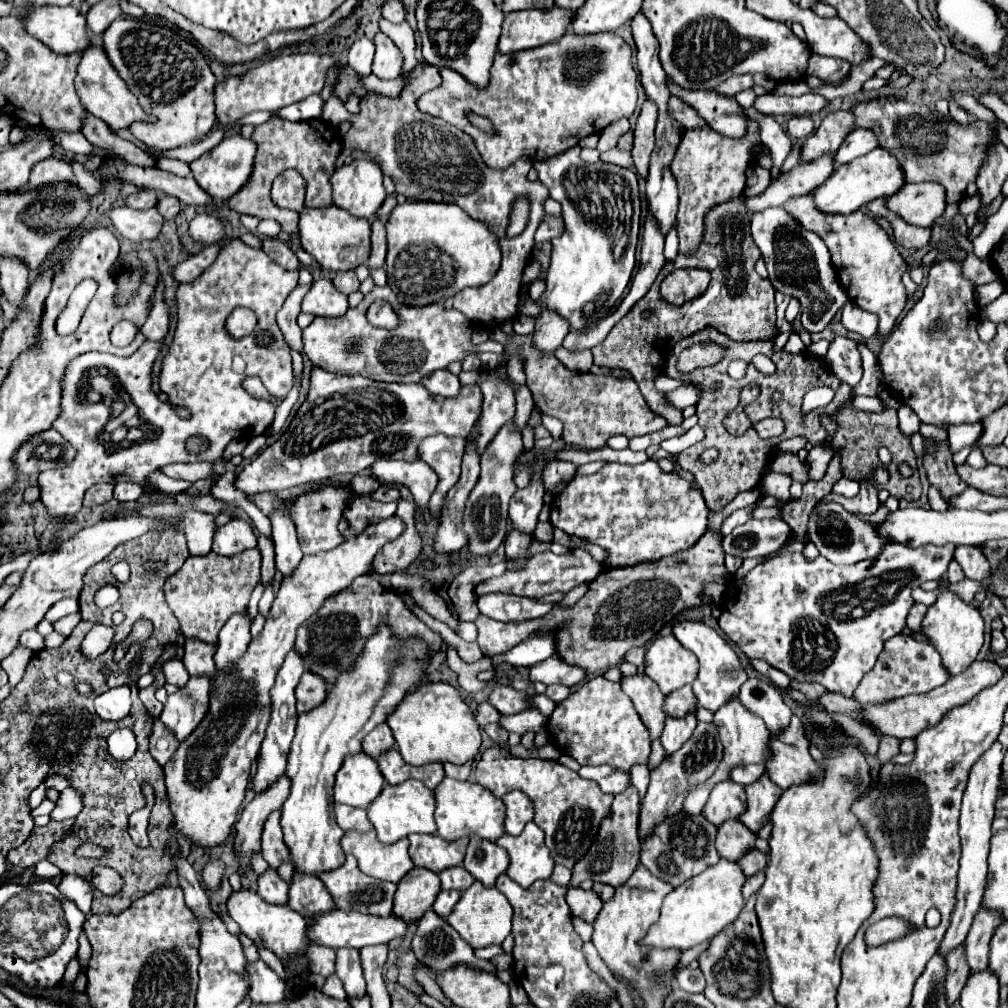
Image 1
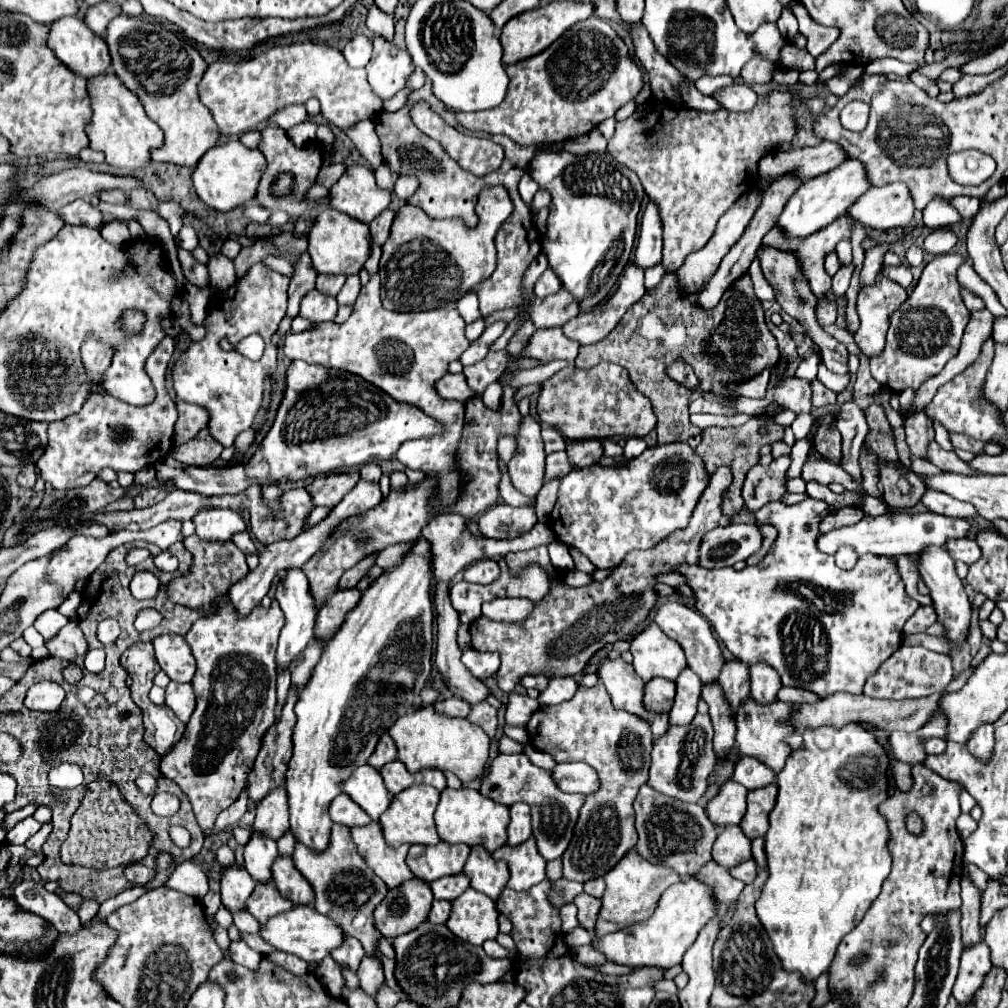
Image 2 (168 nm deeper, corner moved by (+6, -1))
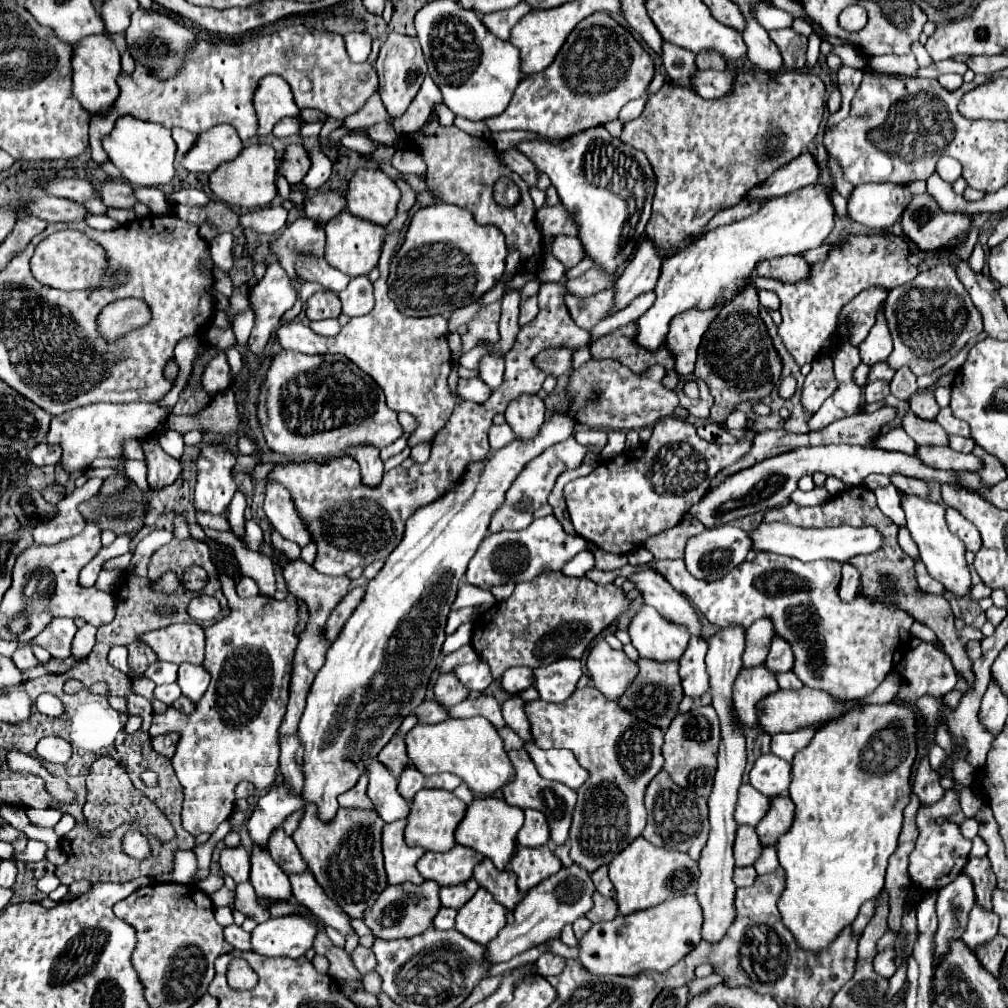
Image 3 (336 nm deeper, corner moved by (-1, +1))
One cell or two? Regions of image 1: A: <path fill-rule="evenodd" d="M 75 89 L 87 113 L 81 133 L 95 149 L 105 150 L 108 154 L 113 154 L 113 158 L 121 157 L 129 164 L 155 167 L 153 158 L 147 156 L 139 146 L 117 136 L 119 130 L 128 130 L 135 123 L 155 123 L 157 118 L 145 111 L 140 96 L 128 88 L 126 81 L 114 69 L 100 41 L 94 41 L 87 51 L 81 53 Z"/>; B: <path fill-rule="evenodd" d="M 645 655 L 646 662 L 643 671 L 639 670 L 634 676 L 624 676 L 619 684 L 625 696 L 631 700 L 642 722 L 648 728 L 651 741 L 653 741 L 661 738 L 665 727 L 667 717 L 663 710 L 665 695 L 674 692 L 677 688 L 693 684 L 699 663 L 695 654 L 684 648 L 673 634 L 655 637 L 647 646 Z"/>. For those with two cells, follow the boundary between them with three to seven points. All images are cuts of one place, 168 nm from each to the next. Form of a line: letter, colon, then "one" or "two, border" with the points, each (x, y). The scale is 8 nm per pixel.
A: two, border (87, 114), (91, 113), (98, 117), (116, 133)
B: two, border (642, 671), (655, 683), (665, 694)

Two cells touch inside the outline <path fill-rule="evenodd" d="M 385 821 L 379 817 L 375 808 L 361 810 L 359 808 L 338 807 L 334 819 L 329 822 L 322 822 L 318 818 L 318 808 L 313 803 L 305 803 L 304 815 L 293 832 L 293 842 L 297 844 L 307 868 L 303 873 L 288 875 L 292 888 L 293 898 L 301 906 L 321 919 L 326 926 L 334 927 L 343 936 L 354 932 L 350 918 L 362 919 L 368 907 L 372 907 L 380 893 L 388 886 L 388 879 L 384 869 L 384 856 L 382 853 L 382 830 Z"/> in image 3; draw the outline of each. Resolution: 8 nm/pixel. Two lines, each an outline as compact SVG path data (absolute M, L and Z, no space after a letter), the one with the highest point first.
M306 802L304 815L293 832L293 842L314 879L350 918L362 919L365 910L372 907L388 886L381 841L384 826L385 821L375 808L361 810L339 806L334 819L322 822L318 818L317 806Z
M306 868L303 873L294 873L288 877L291 881L292 901L304 906L315 918L321 919L326 926L334 927L334 930L340 931L343 936L354 932L350 917L322 891L311 870Z

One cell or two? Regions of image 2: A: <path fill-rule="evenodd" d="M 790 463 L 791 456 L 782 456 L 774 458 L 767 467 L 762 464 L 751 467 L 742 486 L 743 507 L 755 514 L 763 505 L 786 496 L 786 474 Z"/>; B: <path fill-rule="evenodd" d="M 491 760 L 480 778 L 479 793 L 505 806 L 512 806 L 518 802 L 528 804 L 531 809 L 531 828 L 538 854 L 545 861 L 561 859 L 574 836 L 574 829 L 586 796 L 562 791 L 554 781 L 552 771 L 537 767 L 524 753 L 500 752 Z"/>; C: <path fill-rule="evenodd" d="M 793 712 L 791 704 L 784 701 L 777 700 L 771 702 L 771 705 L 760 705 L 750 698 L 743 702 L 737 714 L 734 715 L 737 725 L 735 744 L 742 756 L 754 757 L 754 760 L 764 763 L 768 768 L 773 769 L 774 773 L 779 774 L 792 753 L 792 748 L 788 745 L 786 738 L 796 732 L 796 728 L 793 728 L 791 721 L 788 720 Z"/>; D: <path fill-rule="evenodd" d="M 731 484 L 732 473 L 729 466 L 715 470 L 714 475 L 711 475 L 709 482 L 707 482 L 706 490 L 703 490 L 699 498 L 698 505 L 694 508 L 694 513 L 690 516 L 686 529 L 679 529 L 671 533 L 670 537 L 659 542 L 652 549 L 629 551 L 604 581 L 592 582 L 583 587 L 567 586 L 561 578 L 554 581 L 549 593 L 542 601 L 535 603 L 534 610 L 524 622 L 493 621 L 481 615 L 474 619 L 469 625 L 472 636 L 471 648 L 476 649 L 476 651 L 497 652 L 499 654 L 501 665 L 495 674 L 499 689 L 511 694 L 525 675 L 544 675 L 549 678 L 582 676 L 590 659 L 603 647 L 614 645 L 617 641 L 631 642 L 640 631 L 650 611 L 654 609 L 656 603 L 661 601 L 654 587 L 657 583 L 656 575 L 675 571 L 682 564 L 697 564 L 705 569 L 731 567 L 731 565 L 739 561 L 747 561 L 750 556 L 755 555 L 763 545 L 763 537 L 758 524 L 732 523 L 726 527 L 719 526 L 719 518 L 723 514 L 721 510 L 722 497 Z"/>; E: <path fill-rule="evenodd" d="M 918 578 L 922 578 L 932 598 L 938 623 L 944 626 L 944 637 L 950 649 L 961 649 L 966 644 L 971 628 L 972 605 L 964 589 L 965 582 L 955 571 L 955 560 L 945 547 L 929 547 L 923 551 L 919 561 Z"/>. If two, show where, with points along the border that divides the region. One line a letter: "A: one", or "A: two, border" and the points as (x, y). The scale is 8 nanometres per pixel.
A: one
B: one
C: one
D: two, border (719, 526), (712, 528), (701, 539), (701, 543), (698, 546), (698, 563)
E: one

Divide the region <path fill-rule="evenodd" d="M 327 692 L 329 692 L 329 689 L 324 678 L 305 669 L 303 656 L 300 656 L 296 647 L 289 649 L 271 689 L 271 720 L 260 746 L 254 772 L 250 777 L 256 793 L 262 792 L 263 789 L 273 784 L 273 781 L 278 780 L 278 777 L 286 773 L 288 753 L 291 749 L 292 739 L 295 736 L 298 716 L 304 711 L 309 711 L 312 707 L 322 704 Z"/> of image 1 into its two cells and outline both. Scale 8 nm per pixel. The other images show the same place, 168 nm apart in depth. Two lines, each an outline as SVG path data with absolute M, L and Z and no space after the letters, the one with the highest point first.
M296 647L289 649L288 654L284 658L280 669L275 678L275 683L271 689L272 713L271 720L268 723L265 737L260 746L258 759L255 764L254 772L250 777L253 782L255 792L262 792L268 788L273 781L278 780L278 777L286 773L288 753L291 749L292 739L295 736L297 726L297 698L295 698L296 685L299 684L300 677L305 671L303 656L300 656Z
M305 669L296 685L295 698L297 698L297 714L309 711L312 707L319 706L329 692L327 682L320 675Z

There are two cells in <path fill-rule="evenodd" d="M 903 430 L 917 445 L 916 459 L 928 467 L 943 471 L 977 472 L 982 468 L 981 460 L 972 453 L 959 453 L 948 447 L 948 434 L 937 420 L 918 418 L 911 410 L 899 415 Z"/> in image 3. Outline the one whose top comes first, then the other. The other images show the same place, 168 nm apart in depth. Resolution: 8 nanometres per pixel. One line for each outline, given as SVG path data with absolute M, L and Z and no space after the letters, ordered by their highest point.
M911 410L899 415L899 422L903 430L910 435L916 445L945 446L948 445L948 434L937 420L918 418Z
M917 445L916 459L921 460L928 467L943 471L970 471L977 472L982 468L981 460L972 453L959 453L945 446Z

